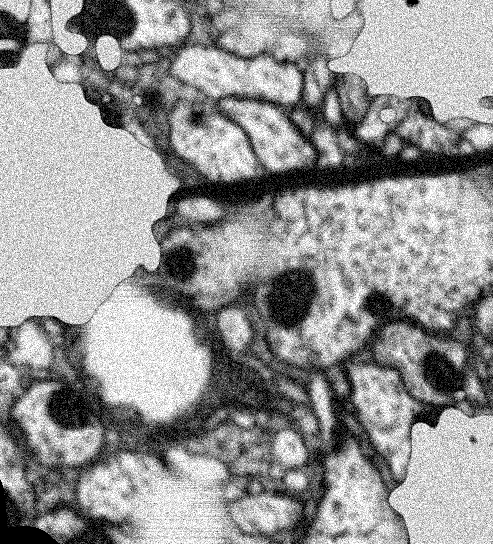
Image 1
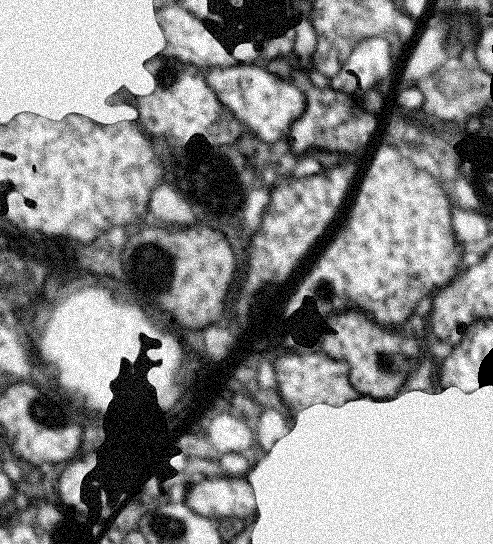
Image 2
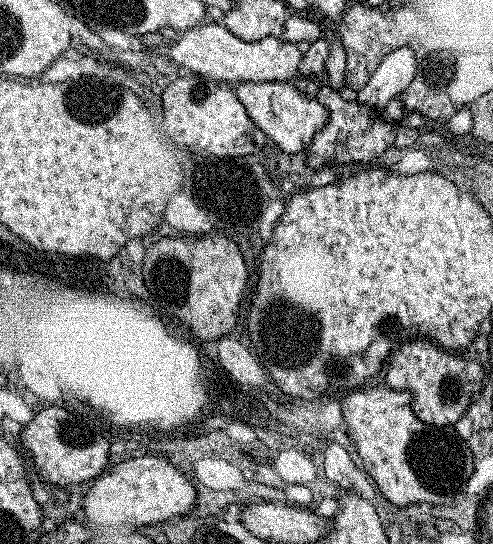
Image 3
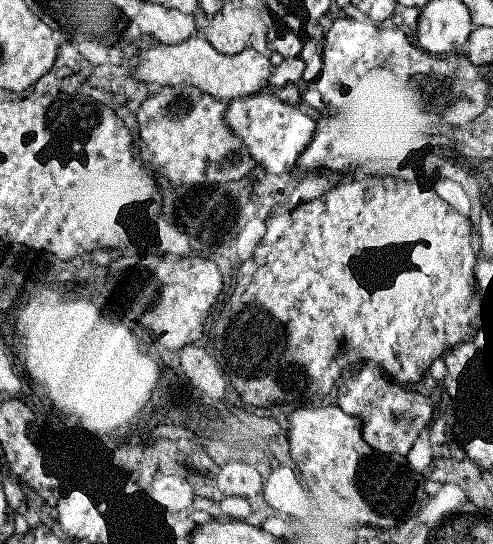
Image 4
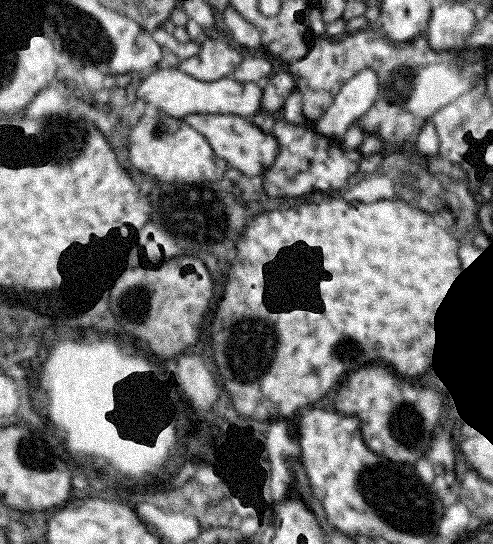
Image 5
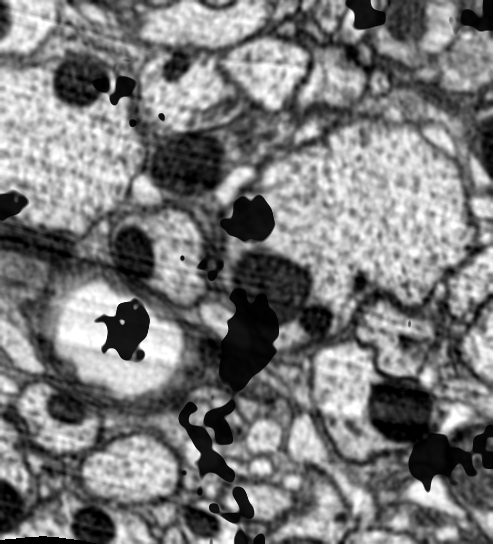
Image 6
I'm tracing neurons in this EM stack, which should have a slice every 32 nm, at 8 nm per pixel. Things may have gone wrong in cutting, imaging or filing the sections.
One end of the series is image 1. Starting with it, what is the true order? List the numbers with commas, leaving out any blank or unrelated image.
1, 5, 3, 2, 6, 4

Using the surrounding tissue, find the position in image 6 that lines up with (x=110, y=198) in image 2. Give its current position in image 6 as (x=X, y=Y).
(x=99, y=190)

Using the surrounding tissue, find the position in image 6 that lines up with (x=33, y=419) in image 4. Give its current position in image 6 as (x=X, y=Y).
(x=58, y=396)

